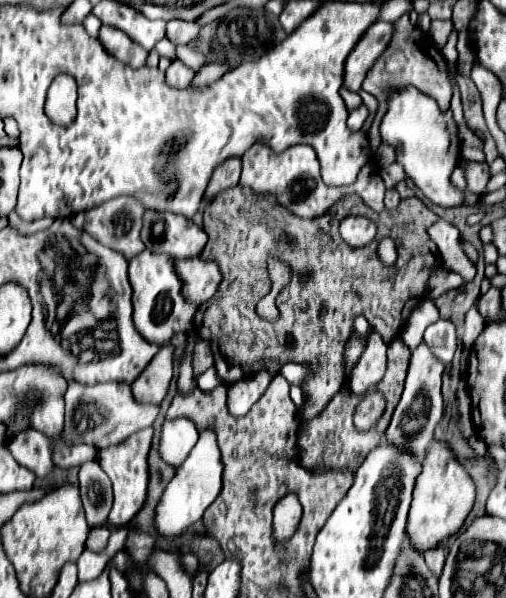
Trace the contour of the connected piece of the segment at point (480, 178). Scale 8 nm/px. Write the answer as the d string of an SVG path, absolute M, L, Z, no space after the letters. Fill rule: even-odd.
M461 157L459 165L465 169L465 181L467 181L467 191L475 195L485 193L485 185L489 181L489 165L487 163L477 163L477 161L467 161Z

